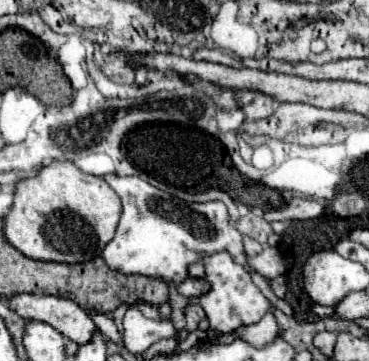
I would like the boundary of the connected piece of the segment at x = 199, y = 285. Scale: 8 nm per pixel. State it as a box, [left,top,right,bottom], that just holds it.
[178,277,210,299]

